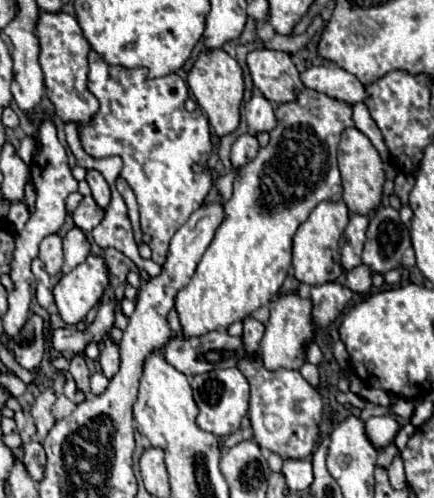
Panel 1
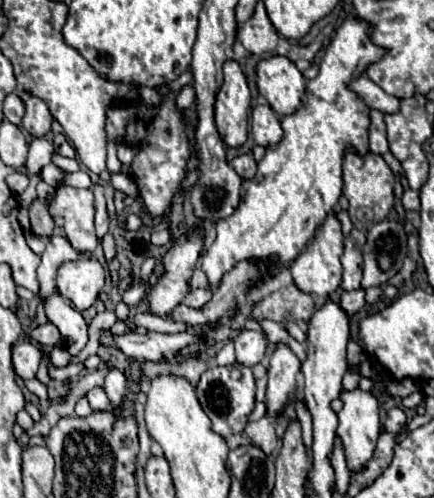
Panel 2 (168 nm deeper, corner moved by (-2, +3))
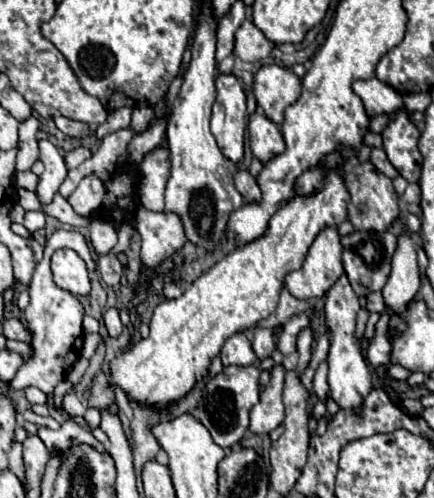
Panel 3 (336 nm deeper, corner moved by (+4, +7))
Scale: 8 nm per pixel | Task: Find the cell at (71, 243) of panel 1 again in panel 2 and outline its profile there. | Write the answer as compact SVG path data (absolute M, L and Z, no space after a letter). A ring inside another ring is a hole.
M60 187L56 190L54 203L50 205L50 213L64 219L66 237L76 249L84 253L92 253L96 249L98 237L94 235L94 195L90 189Z

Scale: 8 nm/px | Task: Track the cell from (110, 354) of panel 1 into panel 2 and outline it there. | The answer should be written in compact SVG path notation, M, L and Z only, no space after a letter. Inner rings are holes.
M112 369L106 377L104 391L110 399L110 407L116 411L118 405L122 405L122 397L126 397L126 377L124 377L124 373L118 371L118 369Z

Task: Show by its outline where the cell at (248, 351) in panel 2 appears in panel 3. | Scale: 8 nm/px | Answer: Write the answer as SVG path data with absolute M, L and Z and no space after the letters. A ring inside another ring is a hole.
M234 333L230 339L226 339L220 357L224 365L244 365L246 367L258 361L252 349L252 341L248 339L246 333Z

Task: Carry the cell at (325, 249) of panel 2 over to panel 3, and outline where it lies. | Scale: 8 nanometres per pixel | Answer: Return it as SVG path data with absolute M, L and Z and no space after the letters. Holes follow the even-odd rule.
M324 227L314 239L302 267L290 271L284 285L298 299L324 297L342 273L342 243L338 229Z

